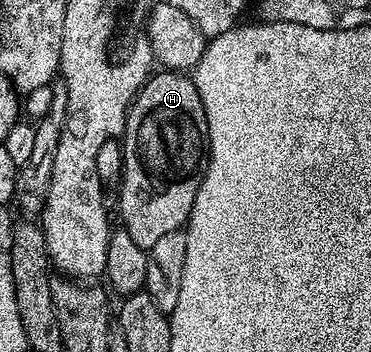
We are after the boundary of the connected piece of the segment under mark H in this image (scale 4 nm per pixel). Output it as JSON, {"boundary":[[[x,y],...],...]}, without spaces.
{"boundary":[[[159,69],[154,72],[144,83],[135,102],[131,104],[127,113],[127,125],[121,136],[121,146],[123,149],[123,169],[121,178],[118,180],[119,186],[119,215],[123,218],[121,223],[122,230],[129,233],[129,237],[133,237],[133,241],[137,241],[137,245],[141,245],[144,249],[150,249],[153,245],[157,245],[157,240],[165,237],[169,233],[180,230],[186,224],[187,219],[191,215],[193,209],[193,201],[197,195],[199,182],[203,179],[203,169],[207,165],[207,122],[205,121],[205,105],[201,105],[201,93],[197,93],[197,85],[194,78],[190,74],[182,71],[169,71]]]}

